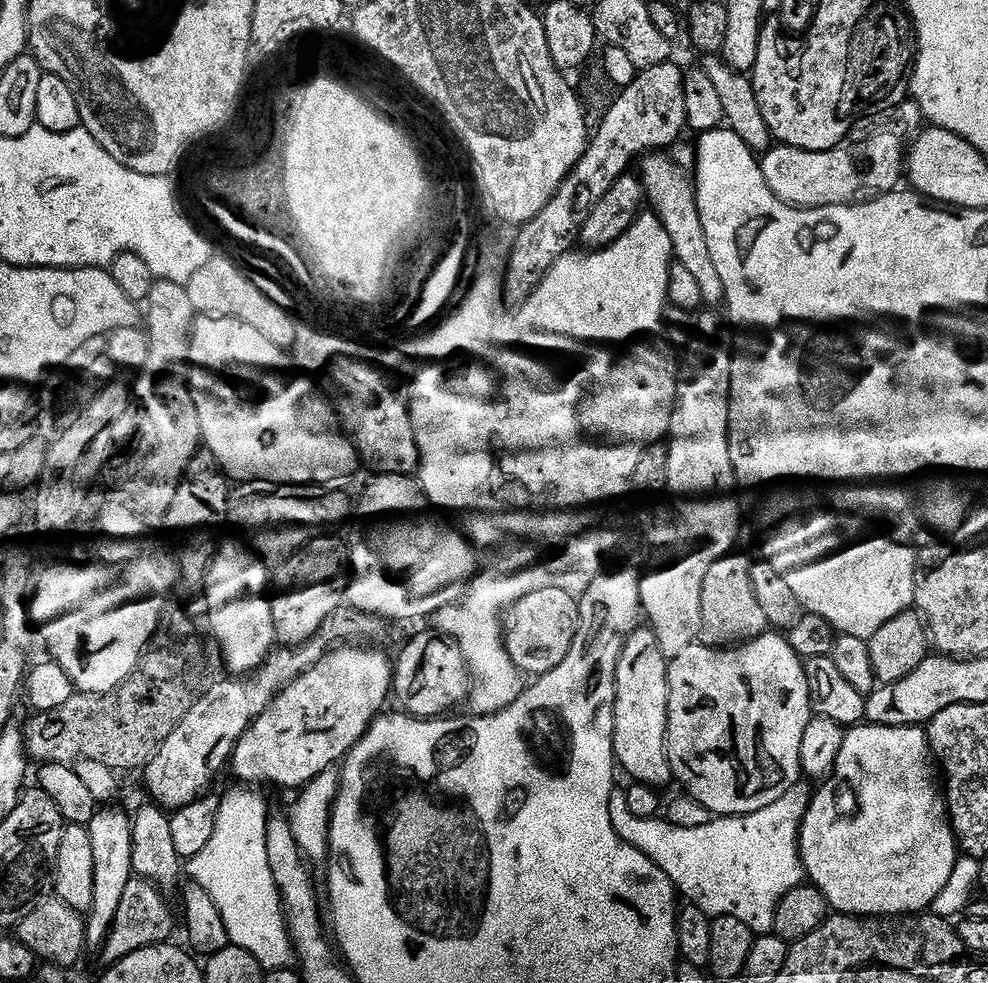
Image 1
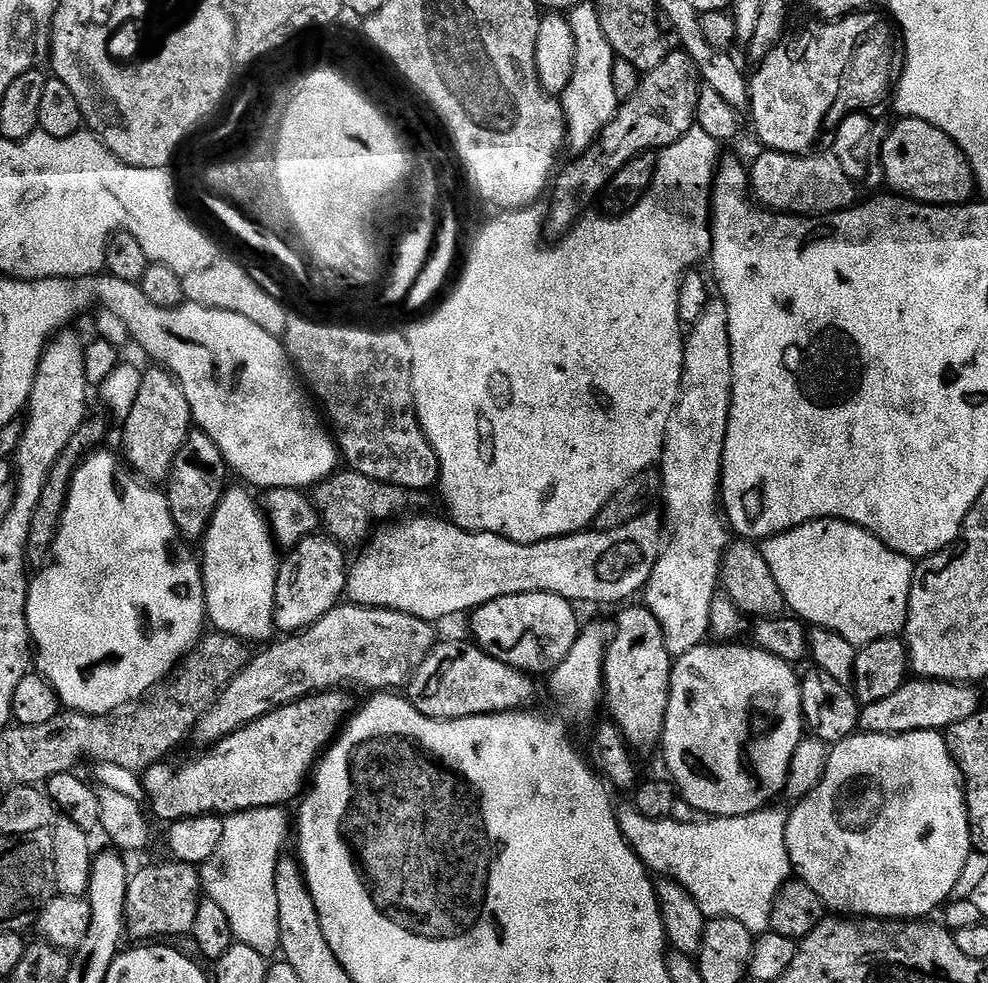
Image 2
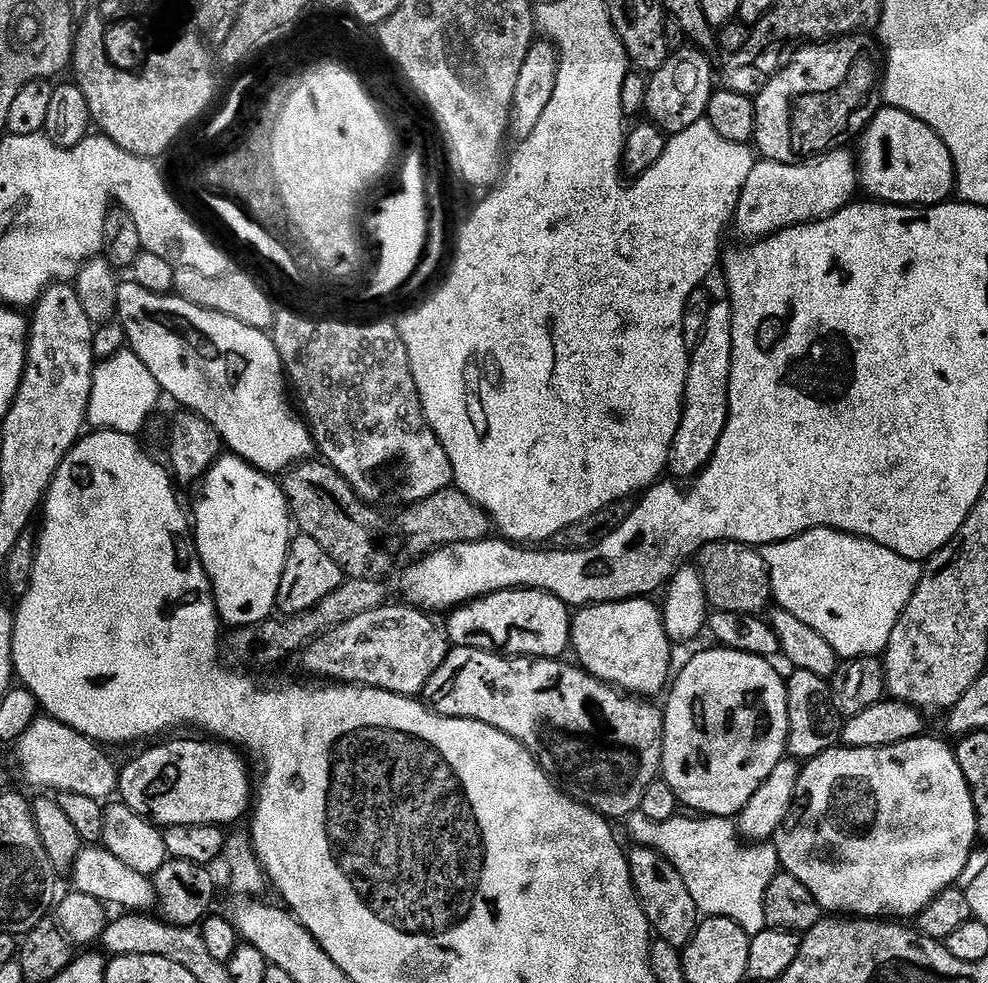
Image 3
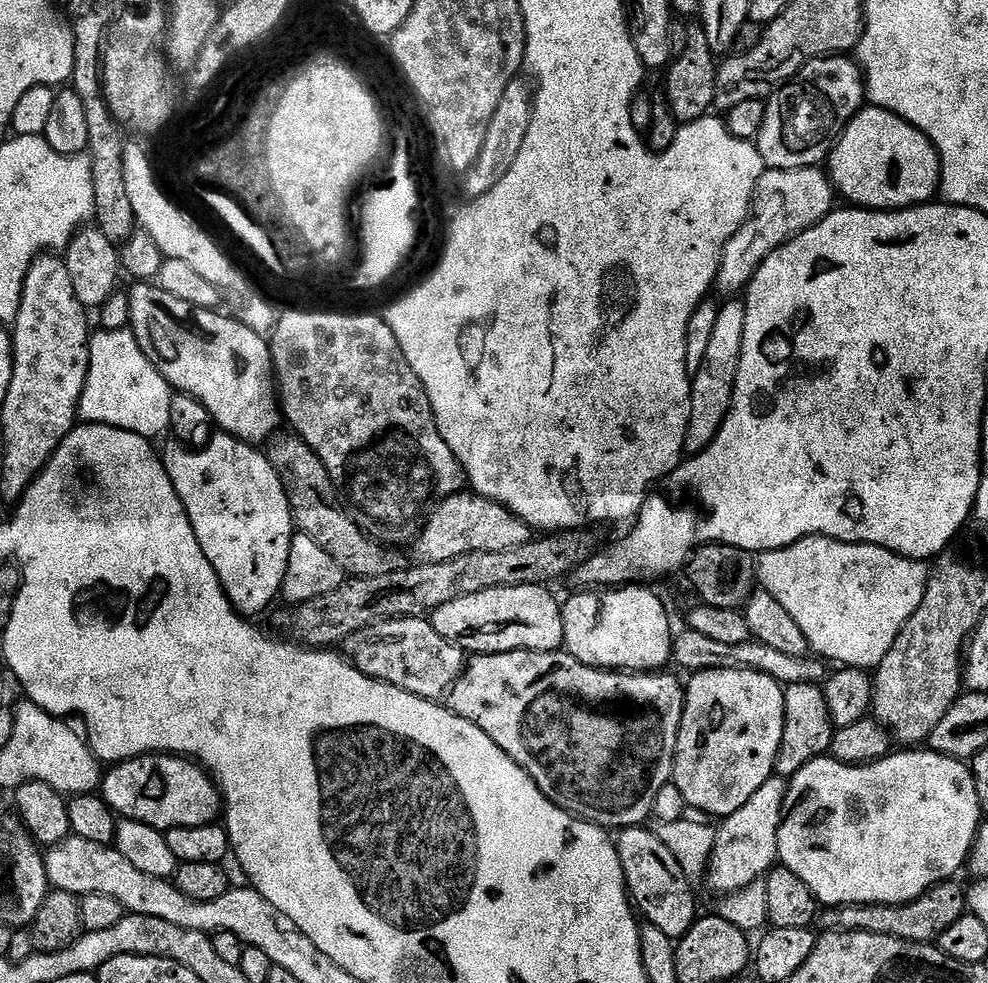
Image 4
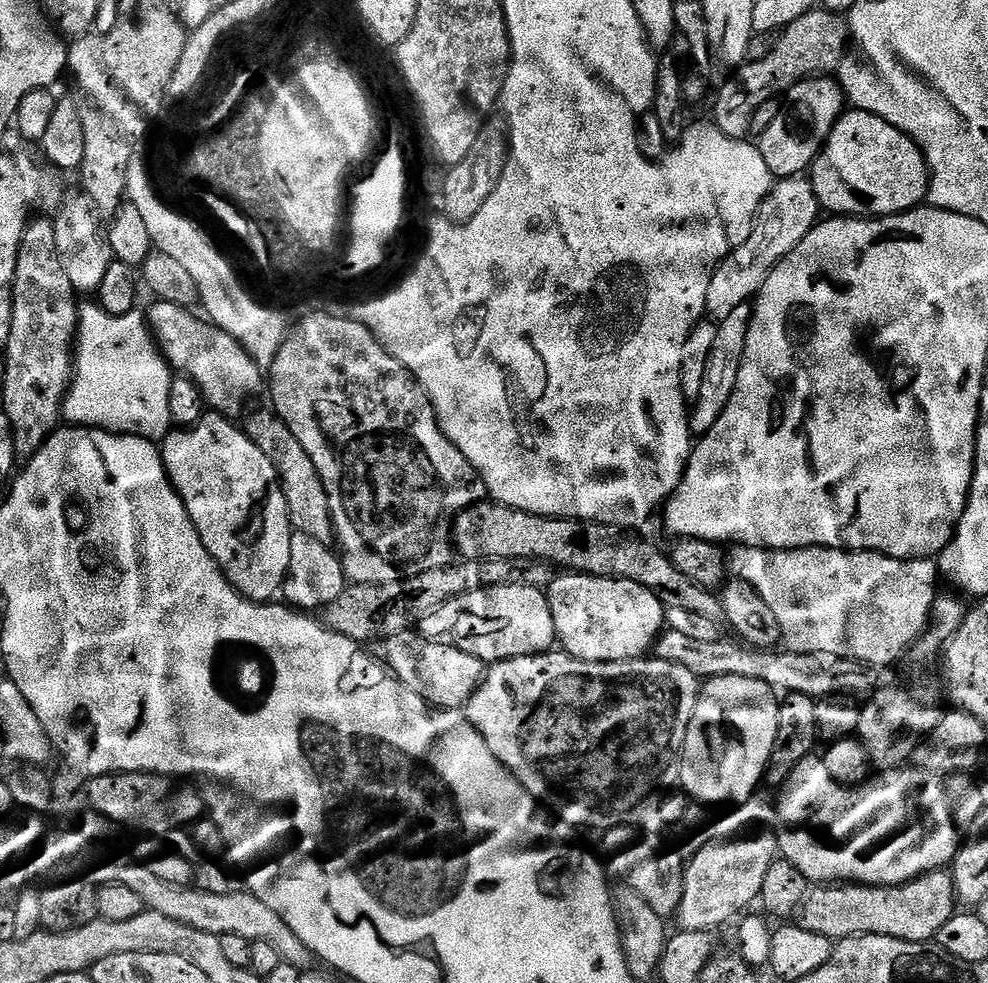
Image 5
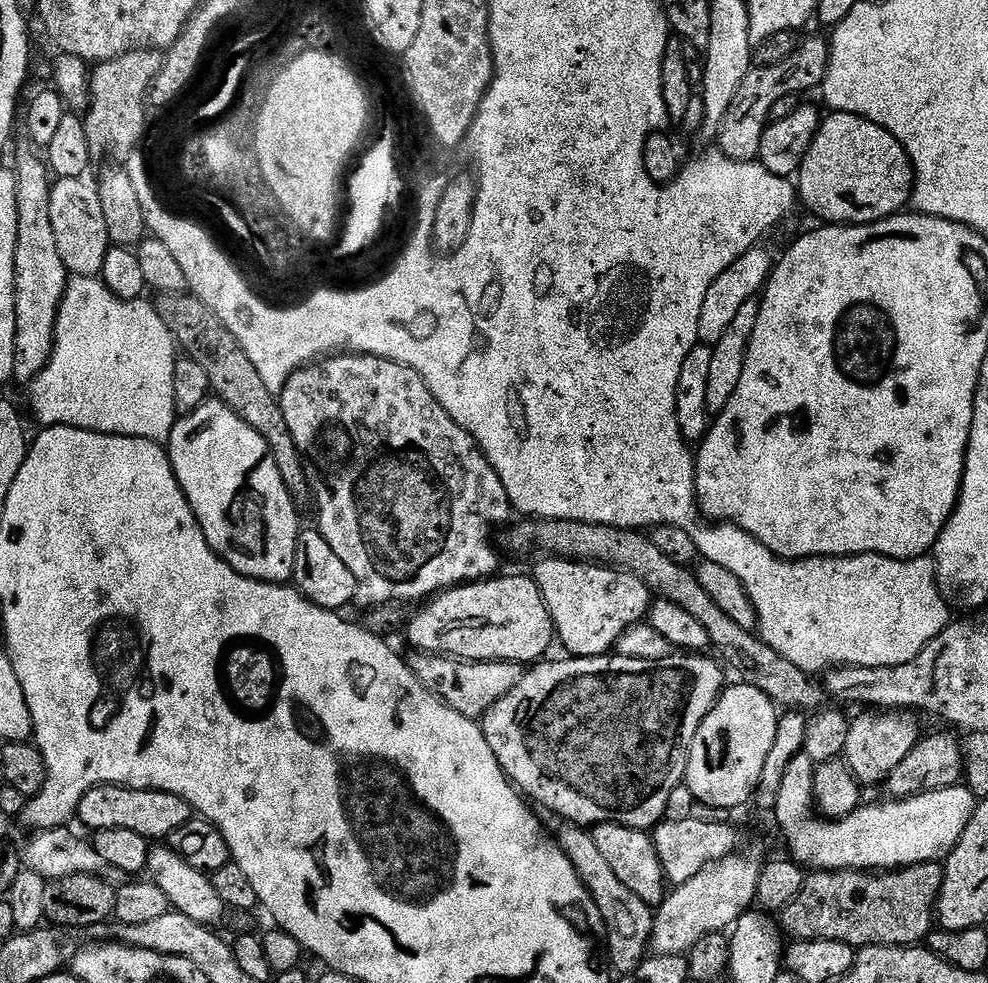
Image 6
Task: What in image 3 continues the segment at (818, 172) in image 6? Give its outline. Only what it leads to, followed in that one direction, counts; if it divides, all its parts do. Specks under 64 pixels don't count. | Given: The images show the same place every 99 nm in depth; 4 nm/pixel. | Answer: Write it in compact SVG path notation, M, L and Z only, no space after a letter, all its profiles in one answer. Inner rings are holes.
M887 106L881 109L860 140L858 180L863 191L865 188L873 201L886 204L931 206L945 203L956 191L954 158L950 158L946 142L942 142L926 122L914 118L914 114Z

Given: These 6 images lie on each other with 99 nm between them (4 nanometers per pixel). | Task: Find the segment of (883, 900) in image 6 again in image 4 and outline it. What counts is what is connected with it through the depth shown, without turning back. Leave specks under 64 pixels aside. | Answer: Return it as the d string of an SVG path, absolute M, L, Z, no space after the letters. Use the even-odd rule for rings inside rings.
M955 879L943 880L908 904L846 904L838 909L825 907L819 913L818 924L824 930L886 934L906 942L936 944L940 936L946 934L946 930L950 930L950 926L954 926L954 922L968 912L965 885L956 883Z

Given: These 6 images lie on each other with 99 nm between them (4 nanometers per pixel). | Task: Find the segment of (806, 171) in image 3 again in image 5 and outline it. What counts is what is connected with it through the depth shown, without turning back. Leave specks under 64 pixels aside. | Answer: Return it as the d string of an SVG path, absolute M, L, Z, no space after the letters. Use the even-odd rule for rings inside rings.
M803 175L780 178L775 181L770 194L760 204L760 213L752 227L750 238L738 246L716 267L710 278L710 290L706 290L705 313L713 321L719 322L733 312L738 306L749 303L762 290L762 282L810 234L810 230L821 219L822 209L814 194L811 179Z

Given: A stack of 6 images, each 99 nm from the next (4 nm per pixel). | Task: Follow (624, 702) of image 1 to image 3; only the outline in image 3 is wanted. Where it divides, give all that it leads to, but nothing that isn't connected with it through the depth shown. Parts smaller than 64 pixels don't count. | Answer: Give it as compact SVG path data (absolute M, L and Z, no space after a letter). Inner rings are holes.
M637 598L609 604L589 604L588 607L579 609L572 616L572 643L570 645L571 651L573 653L576 651L577 658L575 659L579 667L604 684L610 684L621 693L631 694L636 698L656 698L660 691L663 693L669 687L670 673L673 671L672 648L674 649L674 644L668 639L664 629L663 611L657 605L655 608L652 602L648 598Z

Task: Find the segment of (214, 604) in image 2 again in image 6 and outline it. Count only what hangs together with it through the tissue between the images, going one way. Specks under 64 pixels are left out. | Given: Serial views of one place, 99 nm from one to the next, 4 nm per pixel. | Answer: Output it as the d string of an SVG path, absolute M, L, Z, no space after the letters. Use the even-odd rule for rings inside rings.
M210 398L198 406L198 410L177 419L166 451L178 486L190 502L209 546L243 576L267 584L287 585L292 580L296 537L300 535L302 525L296 517L297 501L282 482L282 474L278 474L278 466L266 438L262 438L254 426L242 422L242 418L238 418L238 414L234 414L234 410L230 410L223 400Z

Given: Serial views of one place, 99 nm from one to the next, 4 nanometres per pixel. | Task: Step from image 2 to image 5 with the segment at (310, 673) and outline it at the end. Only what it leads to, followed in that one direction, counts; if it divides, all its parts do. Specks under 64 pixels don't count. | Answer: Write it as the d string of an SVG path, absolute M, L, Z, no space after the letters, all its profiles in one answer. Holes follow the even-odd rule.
M409 630L394 634L375 645L374 655L397 680L414 690L433 708L460 710L467 705L468 699L486 675L485 661L477 656L458 650L453 644L439 644L421 636L419 631Z

